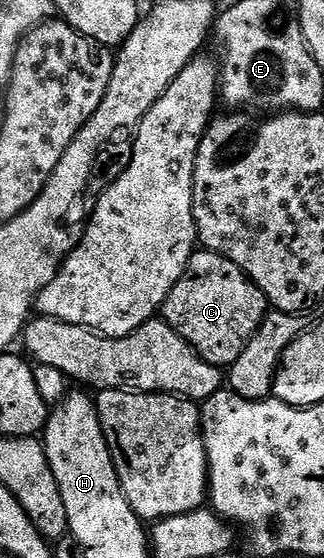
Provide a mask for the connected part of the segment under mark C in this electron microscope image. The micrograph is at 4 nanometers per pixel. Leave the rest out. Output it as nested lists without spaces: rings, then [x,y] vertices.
[[[200,249],[193,254],[185,275],[170,289],[162,318],[207,363],[227,369],[242,357],[242,349],[250,345],[250,337],[254,337],[269,310],[270,304],[262,289],[249,281],[238,265],[218,253]]]

